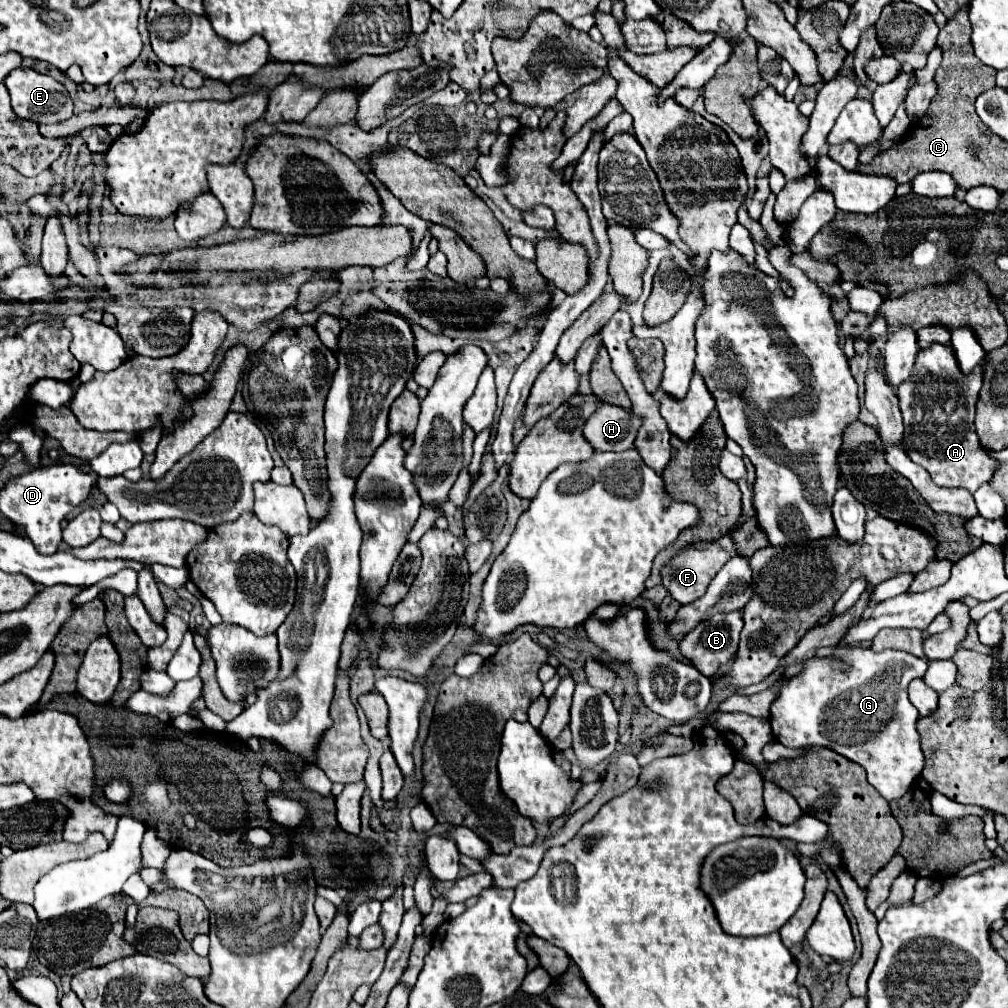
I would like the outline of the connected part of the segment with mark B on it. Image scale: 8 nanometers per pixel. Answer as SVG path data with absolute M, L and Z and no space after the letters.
M740 611L712 615L712 619L700 621L690 633L684 635L684 639L680 641L680 651L694 667L698 667L698 671L702 675L710 677L710 675L714 675L720 669L720 665L732 661L732 657L736 655L738 637L740 637L742 627L744 627L744 621L742 621L742 613Z

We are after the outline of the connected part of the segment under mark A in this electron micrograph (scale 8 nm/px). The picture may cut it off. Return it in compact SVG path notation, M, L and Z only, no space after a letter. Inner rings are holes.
M934 343L916 355L912 375L896 389L906 427L902 449L914 463L922 465L940 487L964 487L974 493L982 483L990 481L994 469L1000 467L1000 461L988 455L978 443L974 431L984 367L986 357L970 373L964 373L956 361L954 349Z

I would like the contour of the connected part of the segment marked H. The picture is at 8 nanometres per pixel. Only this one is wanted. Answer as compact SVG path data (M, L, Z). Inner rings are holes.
M604 403L586 421L584 437L596 451L626 451L634 447L642 417L630 409Z

